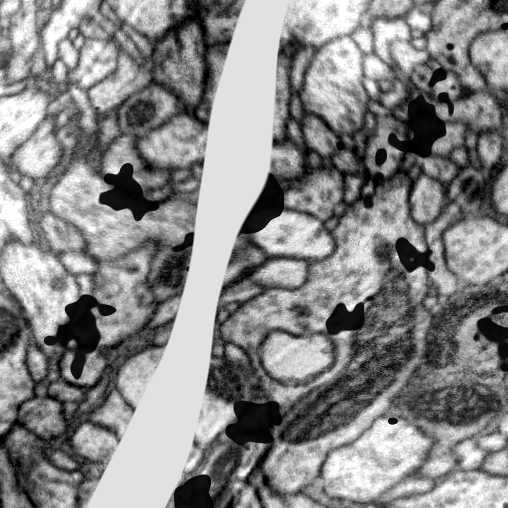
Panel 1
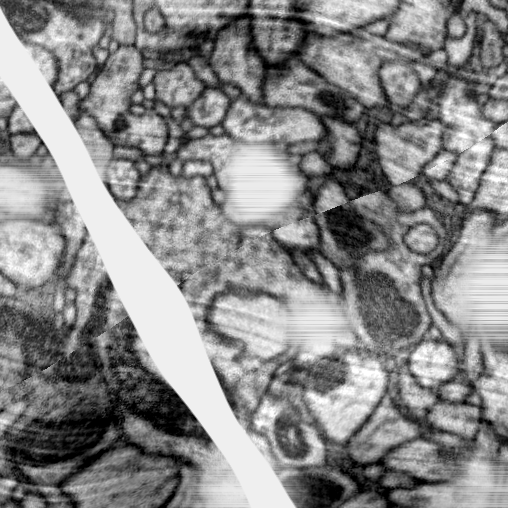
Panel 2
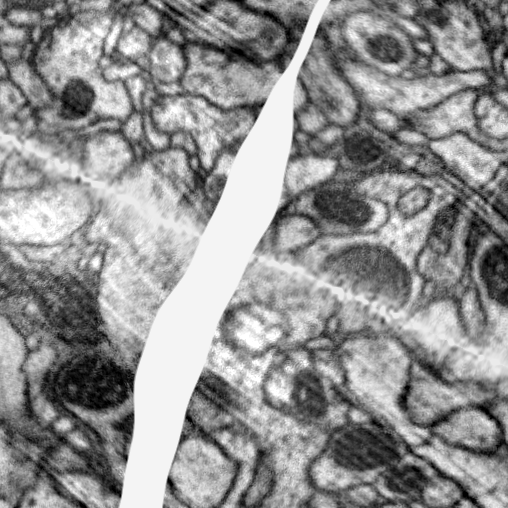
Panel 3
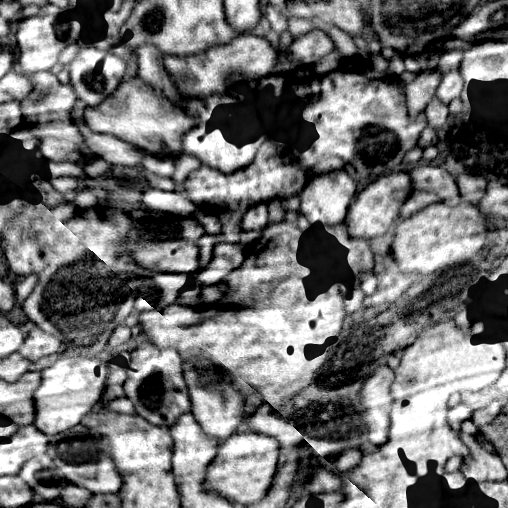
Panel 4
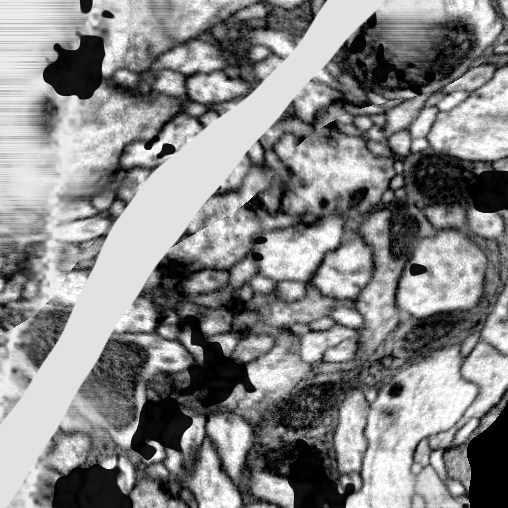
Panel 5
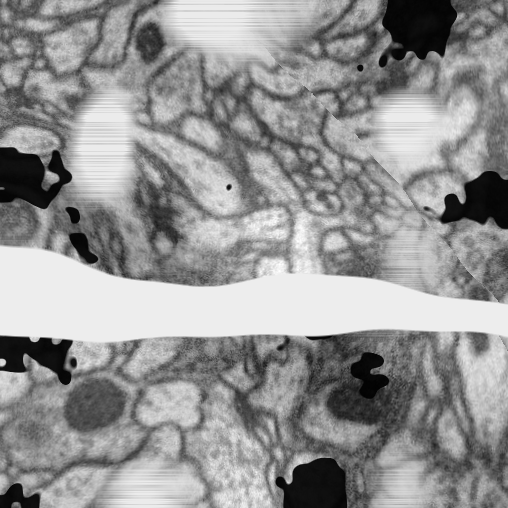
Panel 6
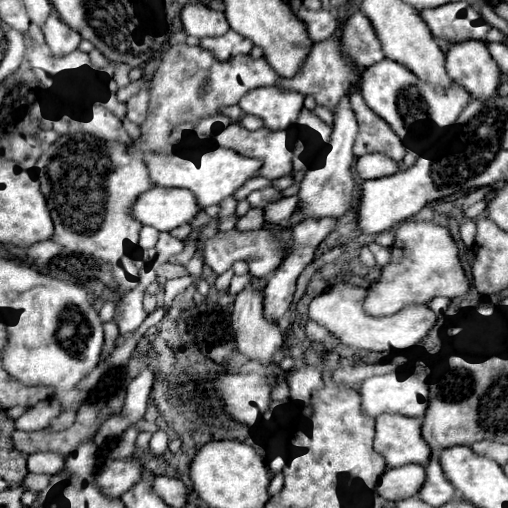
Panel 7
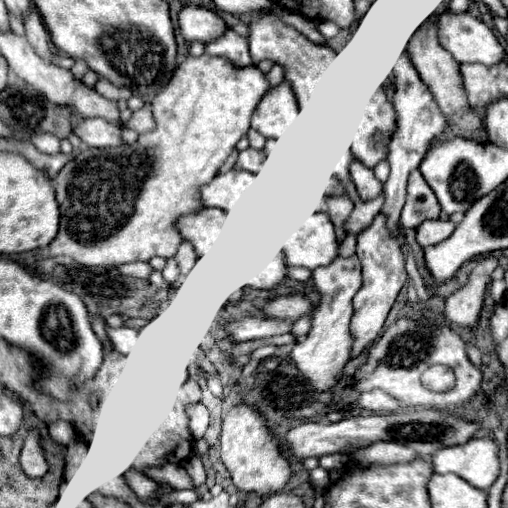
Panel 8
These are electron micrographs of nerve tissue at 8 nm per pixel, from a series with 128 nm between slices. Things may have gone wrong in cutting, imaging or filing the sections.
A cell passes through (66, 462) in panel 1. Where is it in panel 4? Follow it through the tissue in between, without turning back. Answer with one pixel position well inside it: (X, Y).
(72, 385)

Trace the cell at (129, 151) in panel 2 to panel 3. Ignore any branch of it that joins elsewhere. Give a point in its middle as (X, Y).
(134, 131)

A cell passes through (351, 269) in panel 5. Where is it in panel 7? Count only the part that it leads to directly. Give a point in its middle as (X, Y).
(163, 208)

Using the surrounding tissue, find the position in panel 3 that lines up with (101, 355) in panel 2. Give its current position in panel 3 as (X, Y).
(91, 318)

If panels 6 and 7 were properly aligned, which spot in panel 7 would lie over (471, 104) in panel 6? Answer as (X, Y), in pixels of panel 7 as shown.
(105, 140)

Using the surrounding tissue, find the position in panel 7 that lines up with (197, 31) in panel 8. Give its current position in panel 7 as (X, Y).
(190, 14)

